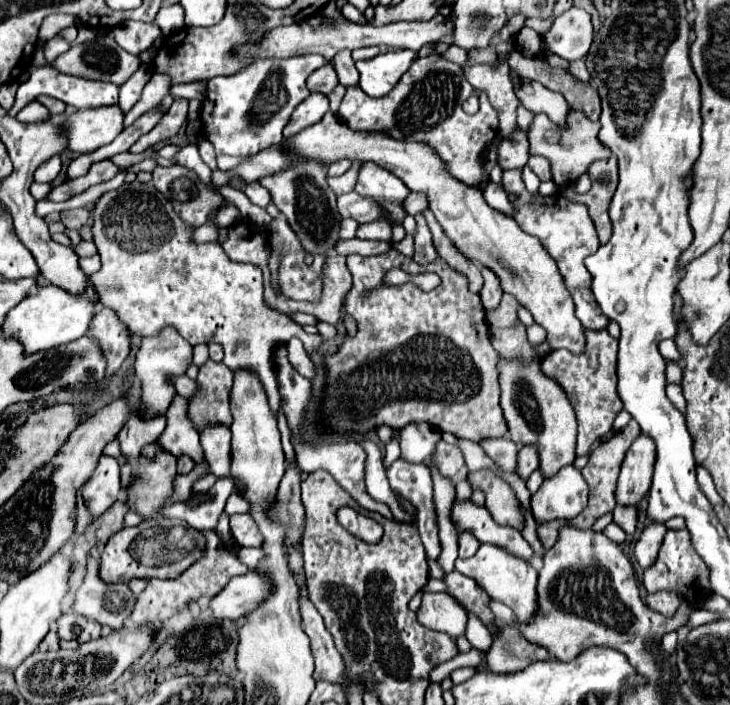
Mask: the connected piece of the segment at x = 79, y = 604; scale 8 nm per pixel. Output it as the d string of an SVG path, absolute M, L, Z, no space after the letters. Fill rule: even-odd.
M89 562L87 576L75 594L73 610L85 618L97 620L101 626L119 630L129 618L131 606L135 606L135 594L131 594L127 584L105 584L97 570L99 564Z

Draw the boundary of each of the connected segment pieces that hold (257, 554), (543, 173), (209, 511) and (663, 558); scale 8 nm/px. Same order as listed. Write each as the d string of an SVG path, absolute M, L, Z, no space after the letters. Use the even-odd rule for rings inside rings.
M239 548L239 550L237 550L239 560L241 560L249 570L255 570L255 566L257 566L259 560L261 560L261 554L263 554L263 550L259 550L259 548Z
M539 156L529 158L527 166L529 166L537 176L539 176L539 180L541 180L541 182L551 180L551 168L547 166L547 160L545 160L545 158L539 158Z
M223 478L213 484L213 488L205 494L197 494L195 506L189 508L187 502L181 504L167 504L159 510L159 516L163 518L179 518L185 520L191 528L197 530L213 530L217 526L217 516L223 512L227 498L233 492L233 482L229 478Z
M667 530L655 564L645 570L643 586L647 588L647 592L671 590L687 602L699 602L713 592L711 584L709 584L709 570L707 570L705 562L695 554L695 550L691 546L691 536L687 534L687 530Z

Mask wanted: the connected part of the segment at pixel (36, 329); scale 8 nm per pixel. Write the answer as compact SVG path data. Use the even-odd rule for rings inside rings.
M45 284L39 286L37 294L27 296L23 302L19 302L19 306L15 306L15 310L11 310L11 314L7 314L3 332L17 336L23 344L27 344L27 352L59 346L63 342L81 338L89 330L97 302L99 302L99 292L93 284L89 284L87 290L79 294L71 294L59 286Z

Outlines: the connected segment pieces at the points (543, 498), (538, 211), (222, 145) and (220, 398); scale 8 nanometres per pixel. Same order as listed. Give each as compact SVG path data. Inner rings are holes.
M565 466L563 470L559 470L559 474L555 474L555 478L545 480L541 488L537 490L537 494L533 494L531 510L533 510L537 524L559 520L559 518L575 518L587 506L588 498L589 487L585 478L581 476L581 471L573 466Z
M521 168L515 170L505 170L501 184L507 194L513 194L515 200L513 204L513 218L515 222L531 236L537 236L543 244L543 248L549 252L549 256L557 262L559 272L565 278L565 284L573 296L577 316L581 318L581 324L589 330L605 330L609 326L609 318L599 310L599 304L595 302L595 296L591 294L591 274L587 272L583 260L597 252L599 248L599 238L595 232L595 224L587 212L585 204L571 202L565 196L541 196L541 194L531 194L527 192L523 180L521 180Z
M307 54L285 60L263 60L241 68L231 76L217 76L207 82L207 96L201 104L203 134L213 144L217 154L227 156L251 156L267 146L281 142L281 130L289 122L299 102L309 96L305 86L309 74L327 60L323 56Z
M209 360L197 376L197 392L189 398L189 420L197 430L207 426L229 426L231 412L227 406L233 372L223 362Z

